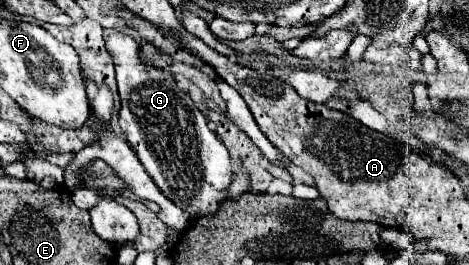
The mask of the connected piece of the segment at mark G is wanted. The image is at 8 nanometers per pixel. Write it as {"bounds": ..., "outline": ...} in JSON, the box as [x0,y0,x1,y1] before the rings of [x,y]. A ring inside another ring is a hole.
{"bounds":[105,31,233,217],"outline":[[[113,31],[105,47],[115,61],[121,111],[119,125],[129,145],[155,181],[155,185],[193,217],[211,215],[225,201],[225,187],[233,179],[231,157],[223,141],[209,129],[205,115],[193,105],[189,93],[177,87],[173,75],[141,59],[133,37]]]}

